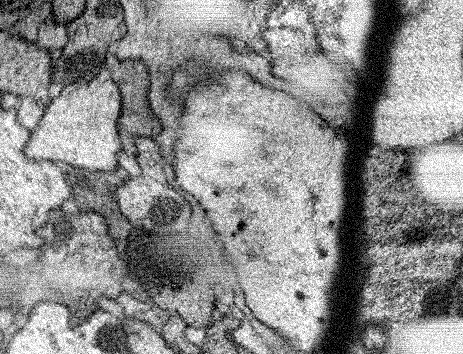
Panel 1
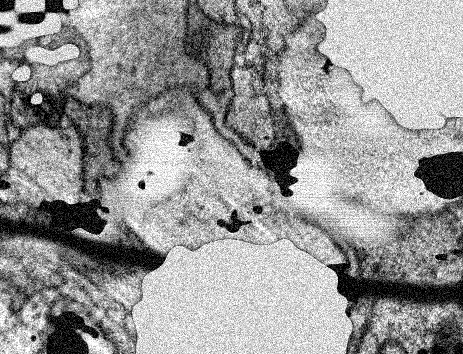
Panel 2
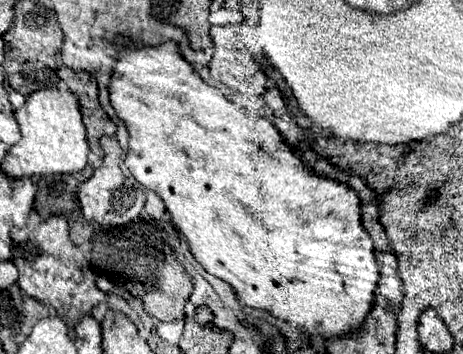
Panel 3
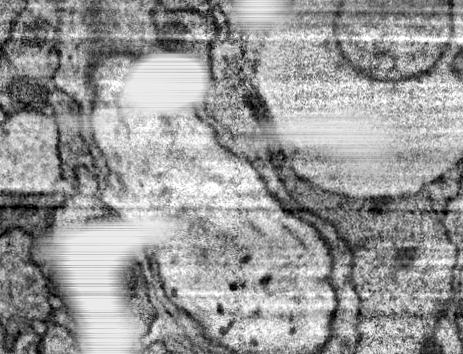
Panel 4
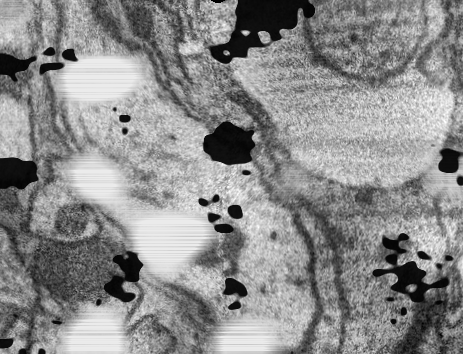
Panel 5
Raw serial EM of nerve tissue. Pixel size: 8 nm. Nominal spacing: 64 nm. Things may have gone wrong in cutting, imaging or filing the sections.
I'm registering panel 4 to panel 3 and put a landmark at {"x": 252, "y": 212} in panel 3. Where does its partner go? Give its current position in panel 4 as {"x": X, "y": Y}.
{"x": 229, "y": 244}

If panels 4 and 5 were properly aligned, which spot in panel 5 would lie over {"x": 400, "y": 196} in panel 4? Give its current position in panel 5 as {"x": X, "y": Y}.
{"x": 387, "y": 187}

